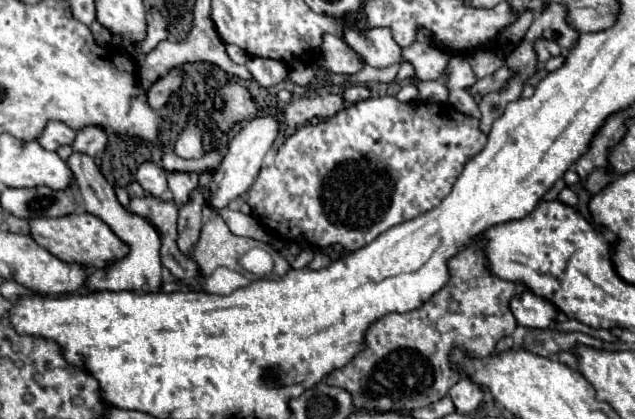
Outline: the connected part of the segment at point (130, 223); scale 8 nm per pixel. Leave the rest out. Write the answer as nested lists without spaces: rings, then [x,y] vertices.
[[[72,152],[70,158],[66,160],[70,170],[74,172],[80,192],[84,196],[86,202],[86,210],[98,218],[102,218],[114,232],[116,236],[120,236],[128,246],[130,246],[130,254],[120,260],[114,262],[112,266],[104,268],[104,270],[88,270],[88,278],[84,282],[84,290],[86,292],[102,292],[102,290],[134,290],[134,292],[156,292],[162,284],[162,264],[160,264],[160,238],[156,238],[156,230],[152,224],[148,224],[146,220],[142,220],[140,216],[128,212],[124,206],[118,204],[116,194],[112,190],[112,186],[106,182],[106,178],[102,176],[102,172],[96,168],[94,160],[86,154],[78,154]]]

